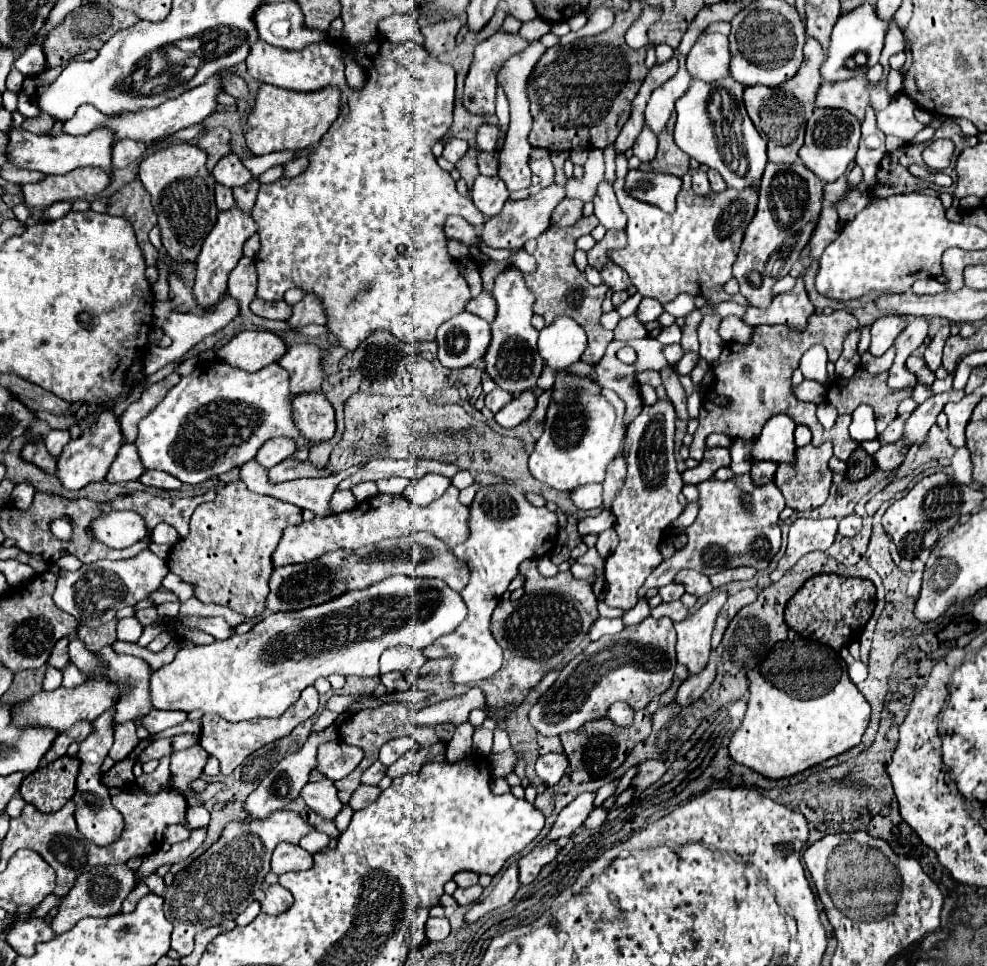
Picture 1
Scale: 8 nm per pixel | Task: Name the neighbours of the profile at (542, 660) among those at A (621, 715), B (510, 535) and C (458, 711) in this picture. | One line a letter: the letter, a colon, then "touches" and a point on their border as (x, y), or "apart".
A: apart
B: touches (496, 643)
C: touches (485, 697)

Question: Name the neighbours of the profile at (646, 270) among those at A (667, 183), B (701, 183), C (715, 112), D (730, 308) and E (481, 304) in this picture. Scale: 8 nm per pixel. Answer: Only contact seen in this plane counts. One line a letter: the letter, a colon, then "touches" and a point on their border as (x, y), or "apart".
A: touches (645, 201)
B: touches (699, 193)
C: touches (743, 187)
D: touches (725, 301)
E: apart

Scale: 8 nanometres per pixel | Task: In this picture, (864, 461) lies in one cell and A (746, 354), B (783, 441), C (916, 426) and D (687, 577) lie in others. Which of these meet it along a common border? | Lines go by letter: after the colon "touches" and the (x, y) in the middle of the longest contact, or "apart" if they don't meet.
A: touches (852, 452)
B: apart
C: apart
D: apart

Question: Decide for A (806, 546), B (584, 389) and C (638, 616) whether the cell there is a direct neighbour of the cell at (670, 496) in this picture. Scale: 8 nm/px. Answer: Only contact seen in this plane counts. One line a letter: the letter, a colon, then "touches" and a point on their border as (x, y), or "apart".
A: apart
B: touches (624, 438)
C: touches (632, 607)

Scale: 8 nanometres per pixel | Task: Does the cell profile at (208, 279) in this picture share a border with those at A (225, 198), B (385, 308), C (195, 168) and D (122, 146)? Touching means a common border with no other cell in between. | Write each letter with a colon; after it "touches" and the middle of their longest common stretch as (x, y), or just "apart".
A: touches (227, 210)
B: touches (254, 223)
C: touches (206, 237)
D: apart

